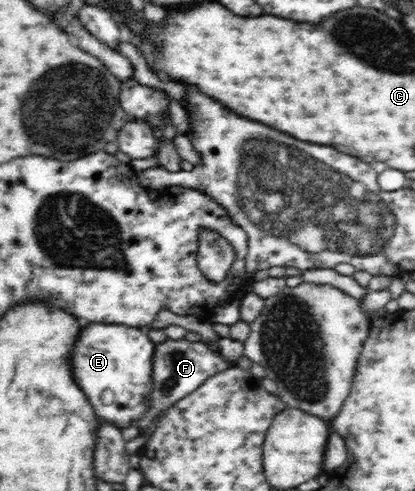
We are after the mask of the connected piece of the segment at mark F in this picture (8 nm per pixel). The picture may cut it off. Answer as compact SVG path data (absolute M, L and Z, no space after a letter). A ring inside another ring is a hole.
M168 338L166 341L156 344L149 408L144 412L143 418L140 419L140 425L149 425L160 411L166 411L168 407L172 408L173 405L176 405L176 401L194 393L208 377L228 369L232 364L220 356L217 351L214 351L213 345L205 344L203 341L192 342L186 338L174 341Z

